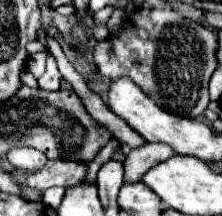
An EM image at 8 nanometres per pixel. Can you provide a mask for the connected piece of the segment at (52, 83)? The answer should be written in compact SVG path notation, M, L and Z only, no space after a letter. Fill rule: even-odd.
M48 55L48 63L46 63L46 73L38 79L38 85L40 89L46 89L46 91L58 91L60 89L60 71L56 67L56 61L52 55Z

